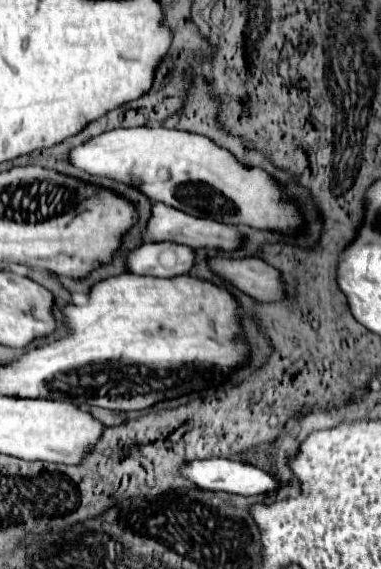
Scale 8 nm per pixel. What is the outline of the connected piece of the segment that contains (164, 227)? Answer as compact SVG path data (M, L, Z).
M155 203L151 207L151 217L149 217L145 233L143 233L143 241L147 241L147 239L151 239L153 243L171 241L171 243L179 243L179 245L187 245L187 247L209 247L209 249L229 251L229 249L235 249L239 245L241 233L233 225L221 225L217 221L187 215L183 211L167 207L163 203Z

